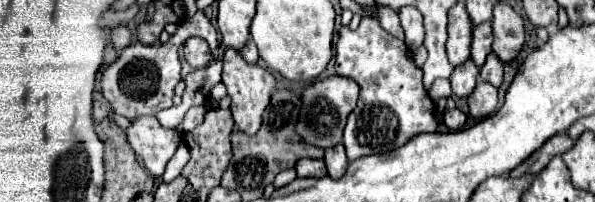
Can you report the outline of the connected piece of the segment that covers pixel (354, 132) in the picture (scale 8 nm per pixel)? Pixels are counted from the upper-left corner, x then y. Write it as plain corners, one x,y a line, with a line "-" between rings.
362,17
358,29
354,29
354,31
346,25
340,27
334,61
336,61
336,75
350,77
360,87
358,105
350,113
346,129
344,129
344,147
348,153
348,161
354,161
354,159
364,157
364,155
386,153
386,151
398,149
418,133
434,133
436,131
434,101
428,97
428,93
422,85
422,69
418,69
414,65
412,53
404,45
404,41
386,33
374,17

